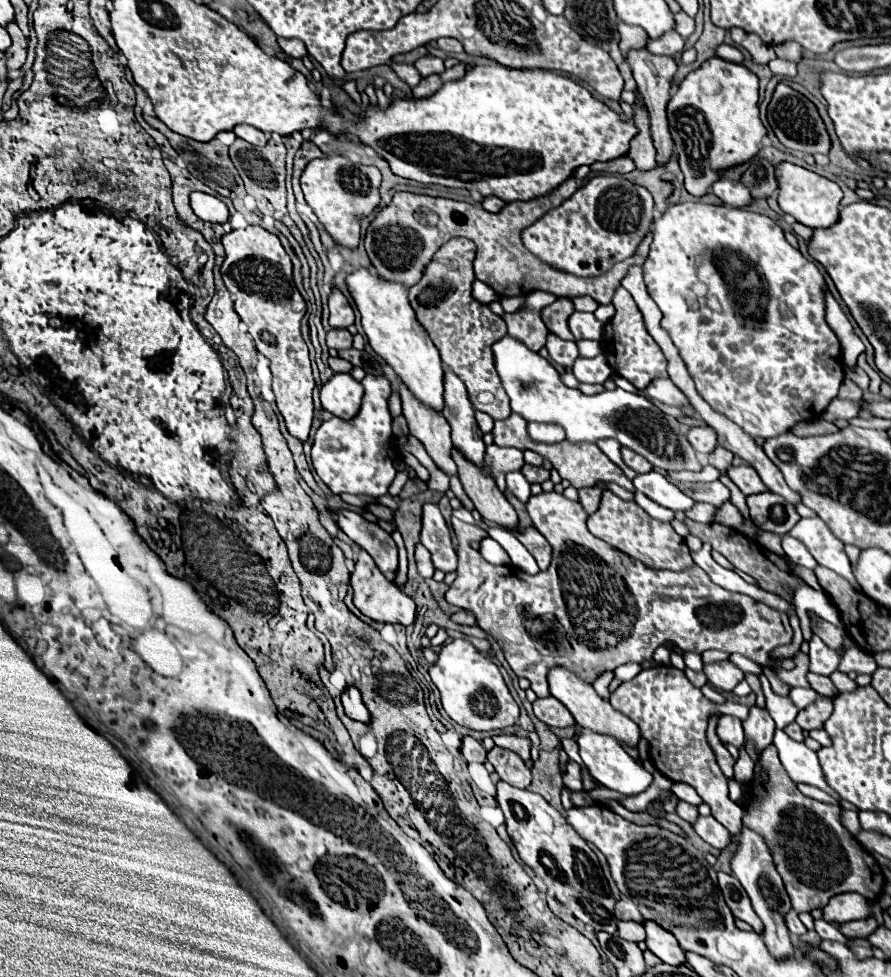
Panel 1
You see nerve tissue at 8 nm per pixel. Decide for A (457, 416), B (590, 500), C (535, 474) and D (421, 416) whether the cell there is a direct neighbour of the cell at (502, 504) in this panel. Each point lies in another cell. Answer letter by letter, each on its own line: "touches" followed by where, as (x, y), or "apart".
A: touches (471, 462)
B: apart
C: apart
D: touches (454, 461)

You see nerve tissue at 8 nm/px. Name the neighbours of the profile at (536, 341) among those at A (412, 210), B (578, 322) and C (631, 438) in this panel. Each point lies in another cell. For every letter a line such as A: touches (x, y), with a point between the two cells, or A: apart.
A: touches (543, 291)
B: apart
C: touches (522, 342)

